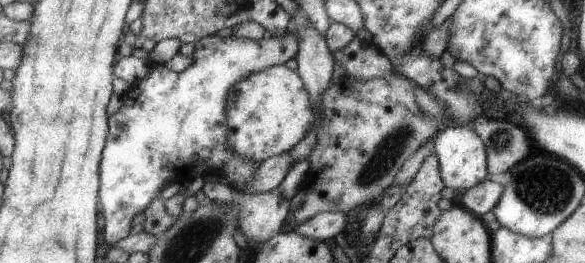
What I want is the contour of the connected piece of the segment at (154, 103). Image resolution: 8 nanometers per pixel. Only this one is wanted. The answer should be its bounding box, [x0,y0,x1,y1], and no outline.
[98,30,298,245]

